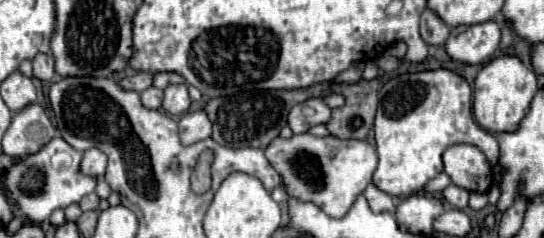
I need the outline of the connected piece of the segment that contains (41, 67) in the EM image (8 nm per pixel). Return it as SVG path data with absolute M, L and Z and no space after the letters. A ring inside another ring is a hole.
M37 54L33 58L33 76L39 80L51 80L53 74L53 58L49 54Z

